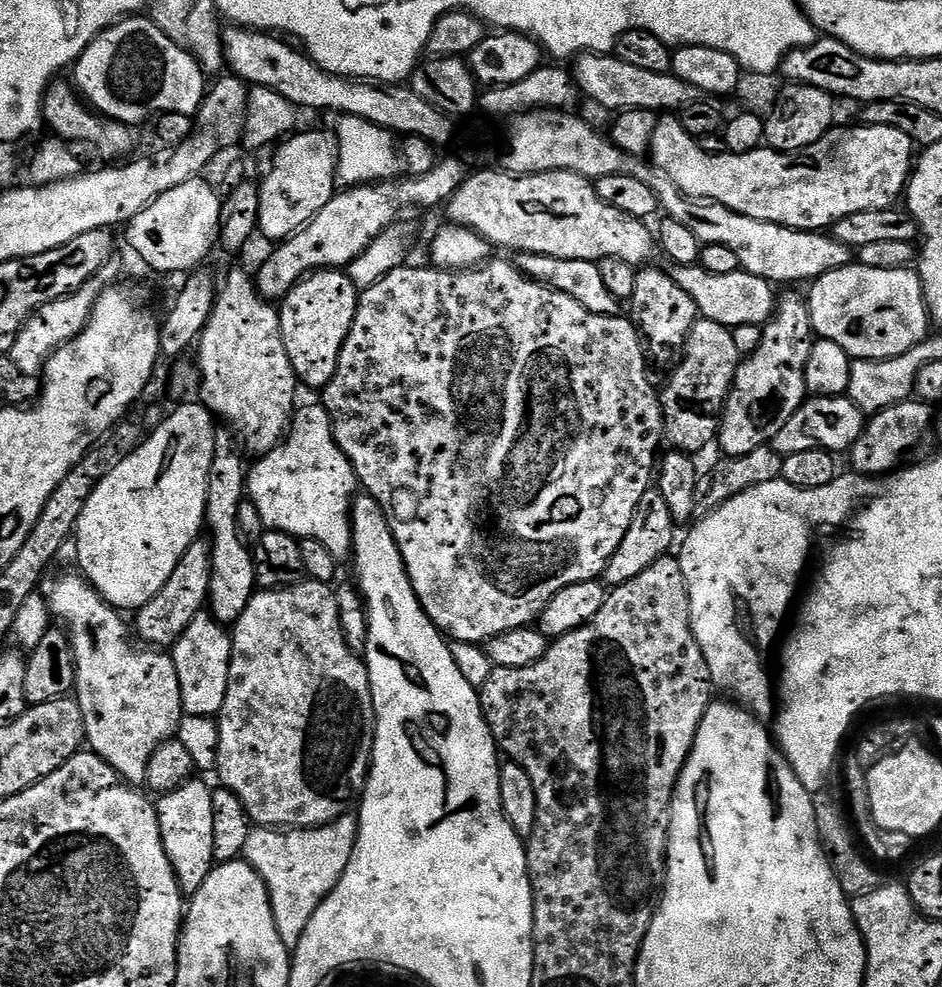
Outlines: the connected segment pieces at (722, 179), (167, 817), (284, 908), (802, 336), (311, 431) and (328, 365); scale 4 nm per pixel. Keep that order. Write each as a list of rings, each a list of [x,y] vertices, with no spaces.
[[[664,114],[654,126],[650,149],[651,163],[678,186],[684,196],[701,202],[726,206],[730,211],[762,222],[781,224],[783,228],[797,228],[799,232],[819,232],[831,229],[846,214],[862,214],[862,210],[882,210],[893,207],[896,199],[906,192],[908,177],[914,168],[914,145],[902,130],[890,126],[833,127],[818,142],[800,152],[776,152],[761,146],[746,154],[732,155],[725,150],[719,154],[702,150],[699,139],[682,126],[679,115]]]
[[[199,779],[187,780],[155,801],[164,849],[172,863],[176,881],[180,883],[180,891],[185,894],[195,894],[217,863],[214,854],[213,789],[207,788]]]
[[[349,814],[338,818],[333,824],[323,824],[321,828],[277,830],[256,826],[248,835],[243,859],[248,861],[268,887],[274,922],[288,949],[296,949],[314,910],[318,910],[318,906],[336,889],[350,862],[359,825],[359,819]]]
[[[788,290],[788,292],[779,297],[776,310],[772,313],[772,319],[767,324],[763,325],[764,333],[762,334],[762,342],[758,346],[758,350],[754,350],[754,354],[743,357],[740,361],[740,368],[736,371],[736,377],[732,383],[732,389],[728,395],[728,401],[724,407],[724,417],[720,419],[720,430],[718,433],[718,445],[720,444],[721,453],[724,456],[741,456],[742,454],[750,454],[754,450],[771,445],[772,439],[778,434],[778,430],[782,430],[782,426],[786,426],[788,419],[799,410],[800,405],[806,399],[806,389],[804,387],[804,371],[806,370],[806,358],[810,358],[810,350],[814,343],[814,333],[812,330],[812,319],[808,313],[808,301],[803,295],[792,292],[796,290]]]
[[[323,403],[297,407],[282,443],[255,463],[248,468],[246,496],[258,506],[265,529],[285,532],[299,541],[322,542],[337,565],[349,563],[354,556],[352,505],[358,495],[358,481],[354,466],[338,446]]]
[[[317,270],[293,286],[290,294],[279,301],[280,333],[286,346],[286,358],[294,366],[301,385],[322,390],[338,370],[342,346],[356,317],[358,289],[344,270]]]

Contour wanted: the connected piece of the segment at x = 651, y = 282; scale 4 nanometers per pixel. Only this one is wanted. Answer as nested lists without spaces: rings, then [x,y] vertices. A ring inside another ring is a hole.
[[[644,266],[637,271],[634,294],[630,301],[630,307],[632,307],[630,319],[646,345],[647,355],[655,363],[657,360],[662,367],[672,370],[684,358],[688,332],[695,326],[698,313],[694,306],[694,298],[690,298],[686,290],[678,287],[667,271],[659,272],[652,267]]]

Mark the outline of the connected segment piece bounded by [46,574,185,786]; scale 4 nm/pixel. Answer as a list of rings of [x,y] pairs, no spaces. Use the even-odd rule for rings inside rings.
[[[75,575],[60,576],[50,581],[46,599],[49,613],[55,619],[57,616],[61,625],[68,624],[64,626],[72,642],[72,657],[76,659],[74,699],[84,715],[84,738],[87,747],[101,756],[120,775],[121,780],[140,786],[147,781],[148,763],[154,750],[175,737],[180,718],[185,715],[182,690],[178,686],[178,670],[174,670],[174,662],[167,651],[153,650],[148,646],[136,648],[137,641],[130,631],[129,621],[127,624],[120,617],[123,615],[106,603],[83,575]]]

